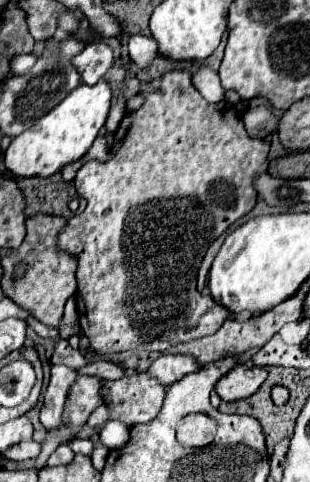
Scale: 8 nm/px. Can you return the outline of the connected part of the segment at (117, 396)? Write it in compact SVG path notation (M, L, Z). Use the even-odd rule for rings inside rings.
M135 373L117 381L105 381L103 395L109 399L111 419L137 425L155 419L161 411L165 389L147 373Z

